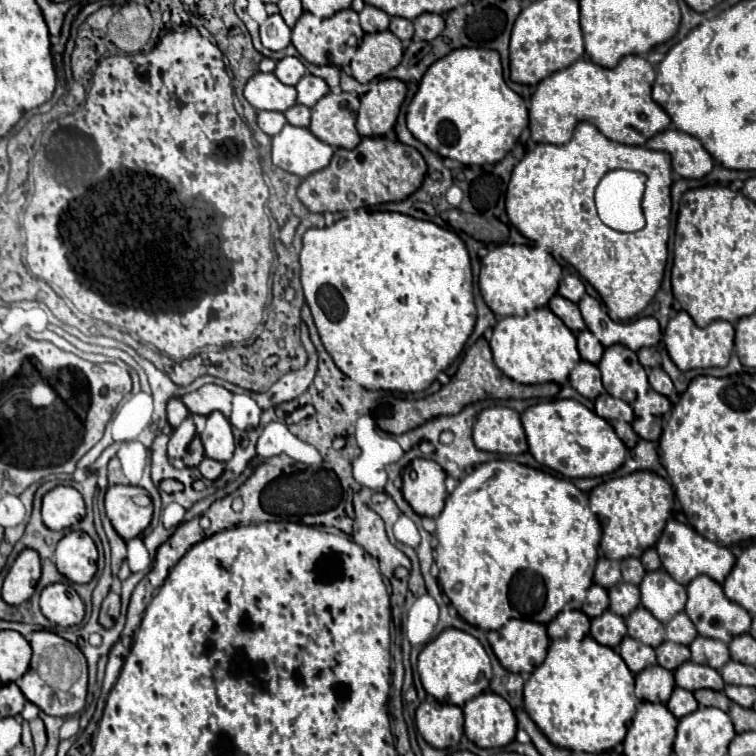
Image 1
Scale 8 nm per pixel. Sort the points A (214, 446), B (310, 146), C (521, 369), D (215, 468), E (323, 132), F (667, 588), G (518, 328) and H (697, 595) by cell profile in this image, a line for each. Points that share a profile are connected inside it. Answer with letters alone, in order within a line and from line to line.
A
B
C G
D
E
F
H

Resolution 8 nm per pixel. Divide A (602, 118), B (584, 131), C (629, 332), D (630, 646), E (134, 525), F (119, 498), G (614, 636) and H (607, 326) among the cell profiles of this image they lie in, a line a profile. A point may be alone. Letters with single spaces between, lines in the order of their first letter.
A
B
C H
D
E F
G

